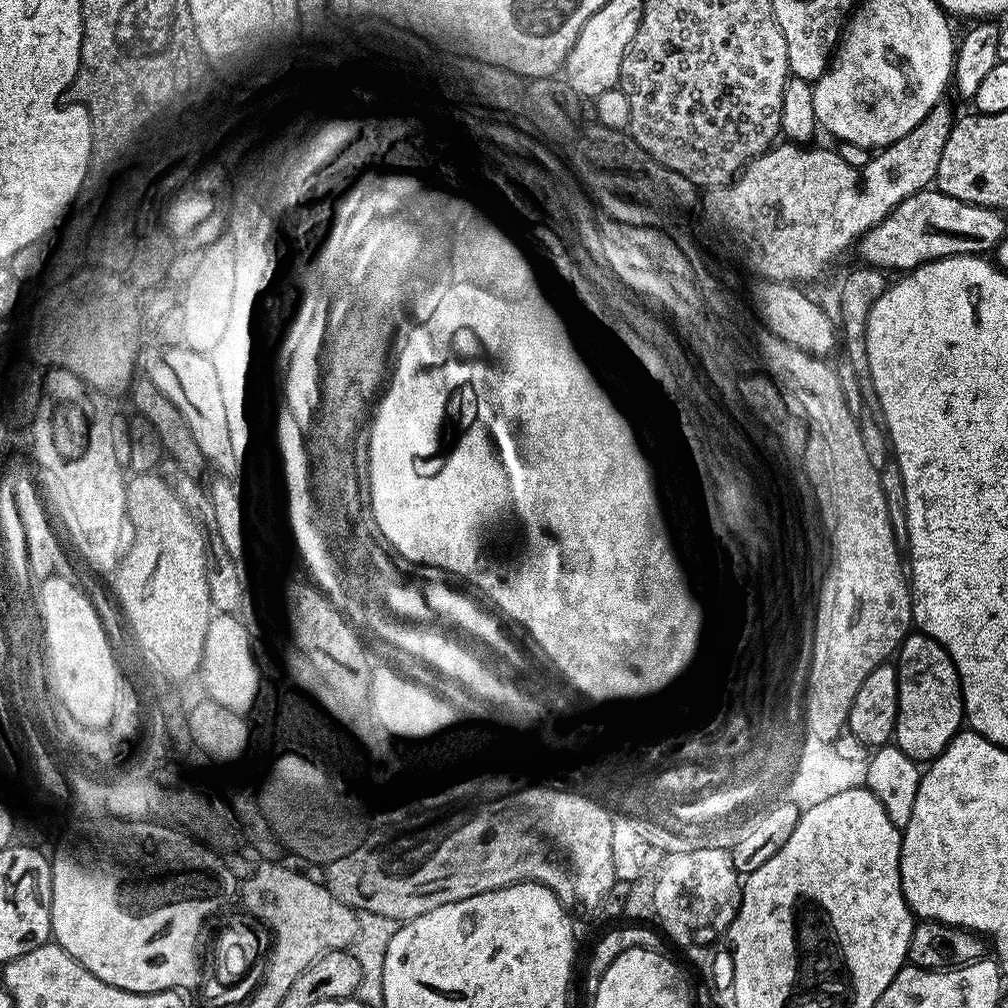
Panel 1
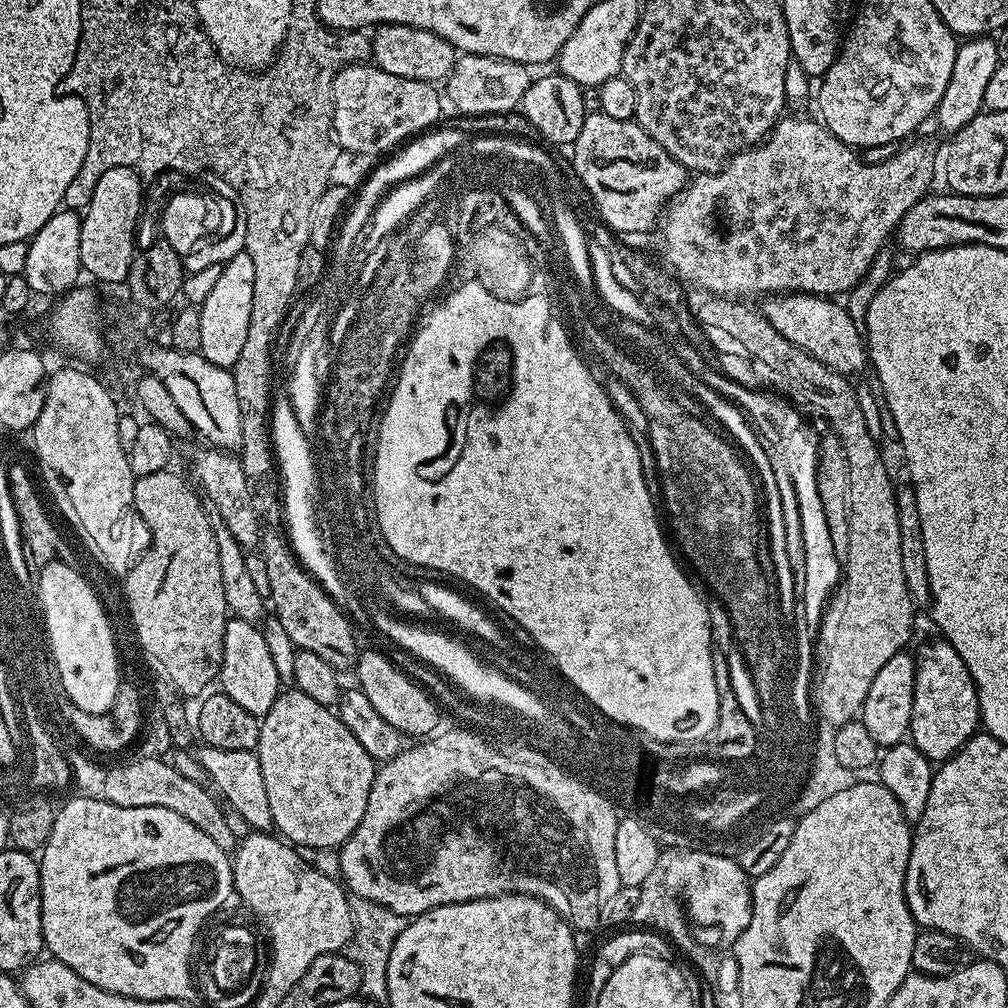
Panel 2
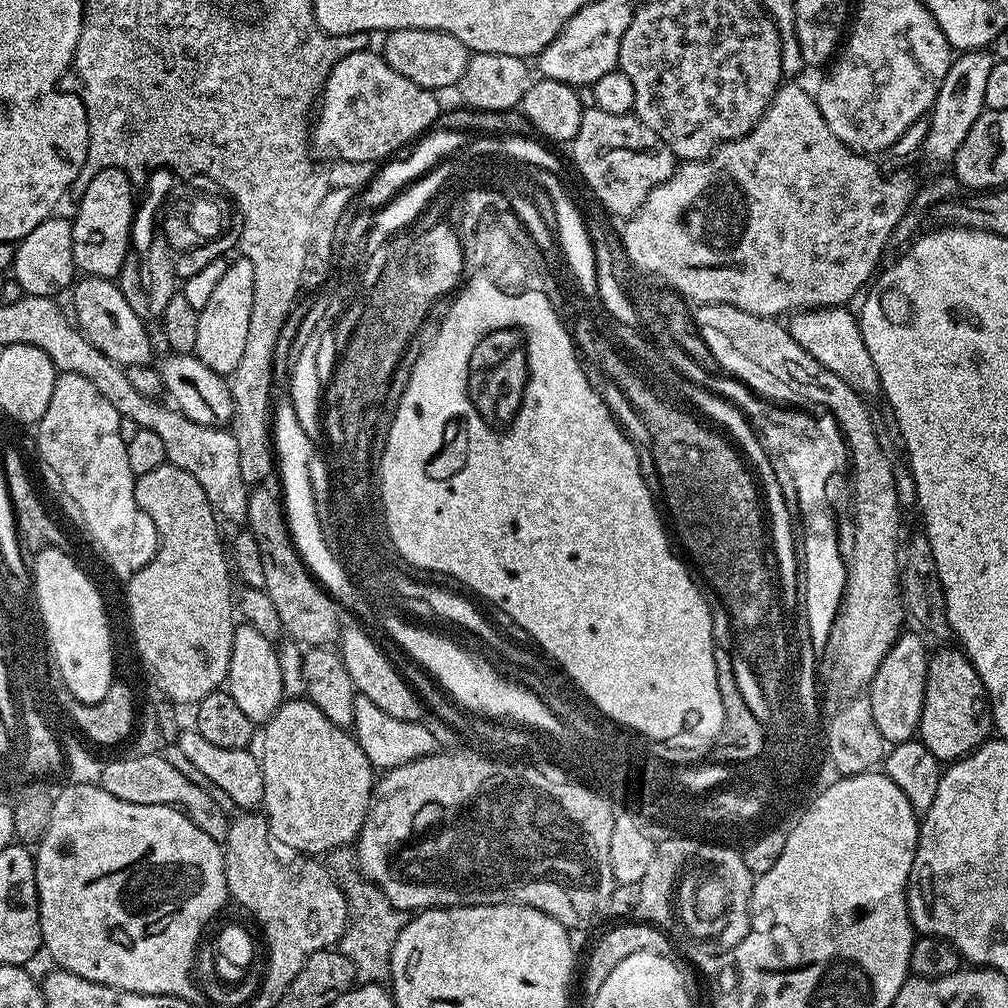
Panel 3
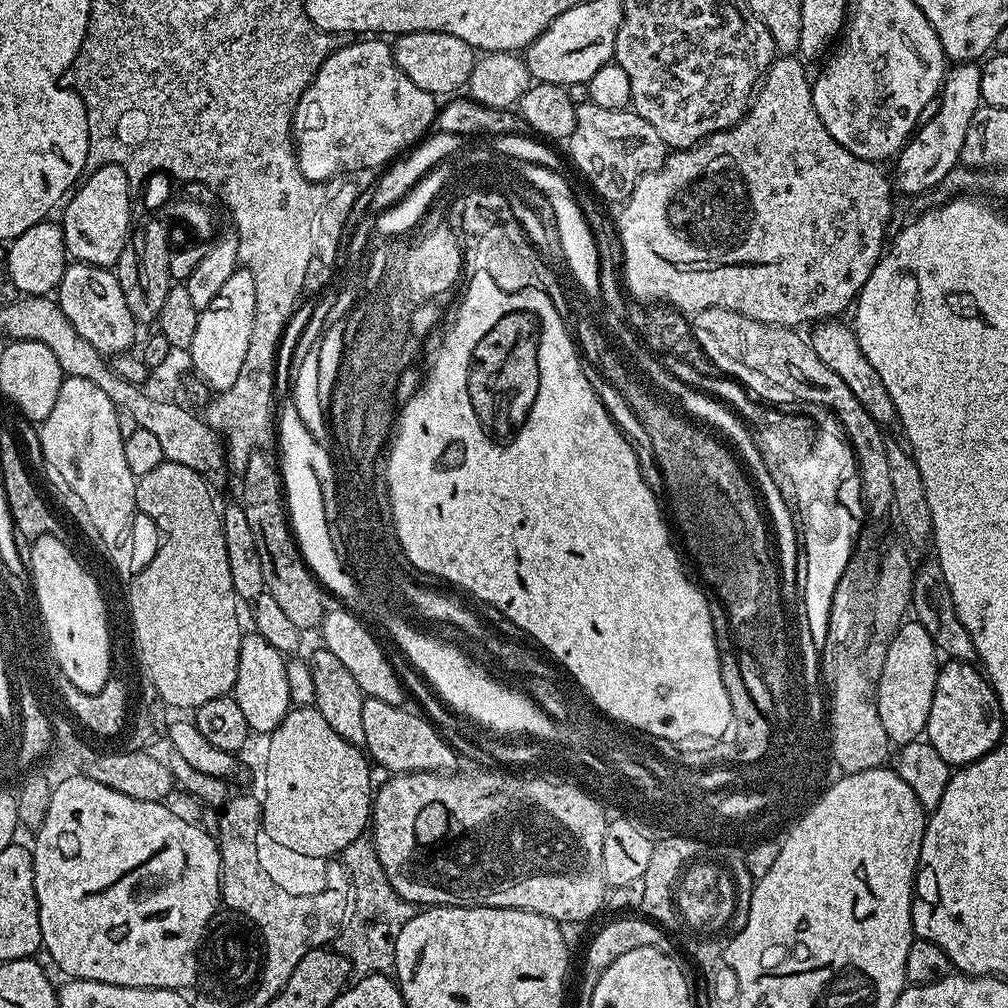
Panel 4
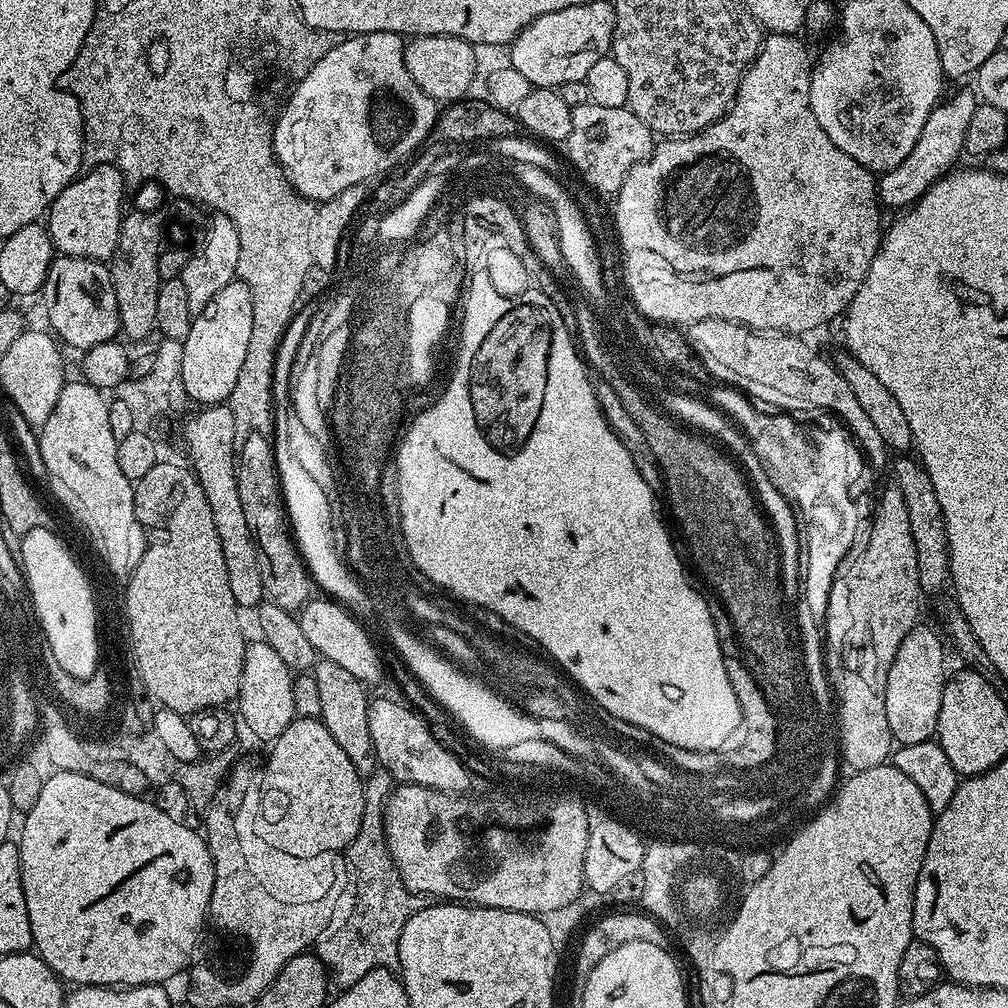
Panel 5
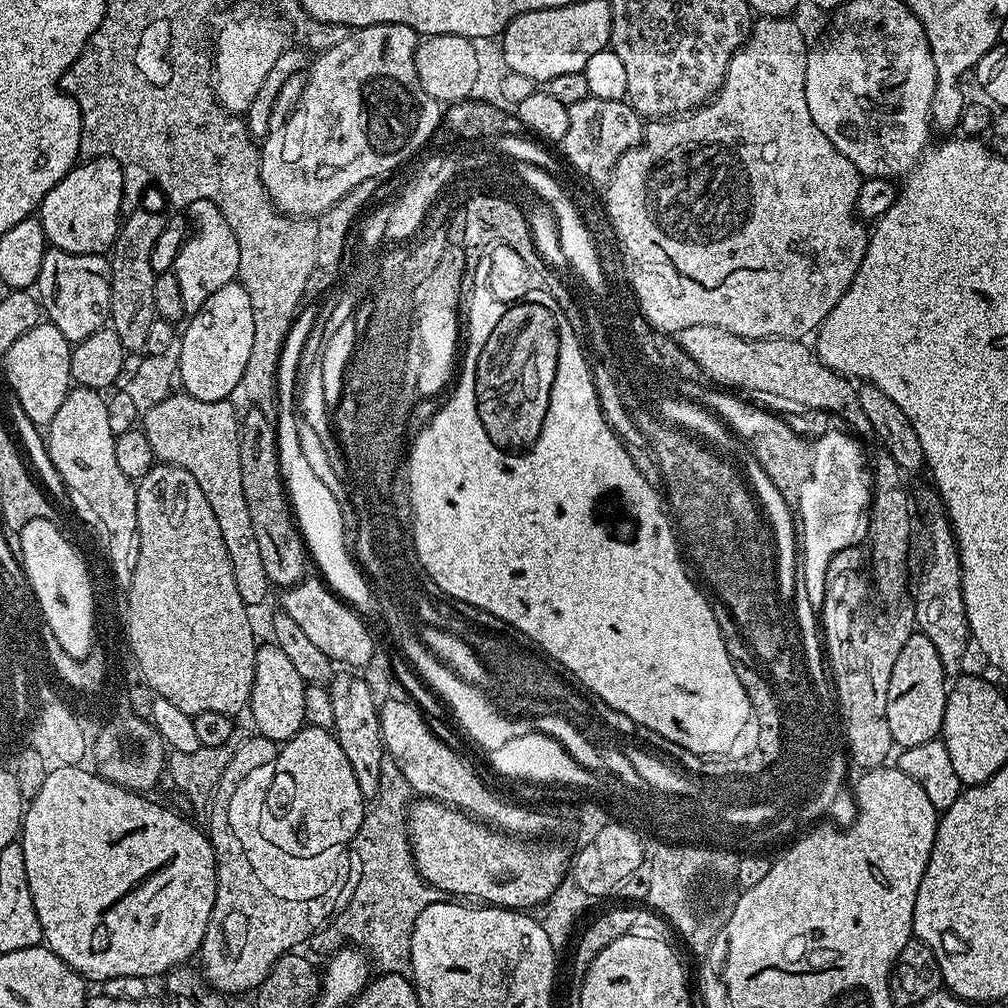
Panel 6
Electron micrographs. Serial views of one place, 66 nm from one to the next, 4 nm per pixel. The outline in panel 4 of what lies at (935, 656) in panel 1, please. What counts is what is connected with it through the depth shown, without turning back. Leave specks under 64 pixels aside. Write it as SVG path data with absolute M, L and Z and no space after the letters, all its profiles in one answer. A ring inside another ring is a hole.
M948 660L943 665L934 686L934 702L930 702L930 718L926 729L928 743L942 754L949 766L972 764L1001 743L1006 718L1000 713L1000 703L983 671L961 660Z

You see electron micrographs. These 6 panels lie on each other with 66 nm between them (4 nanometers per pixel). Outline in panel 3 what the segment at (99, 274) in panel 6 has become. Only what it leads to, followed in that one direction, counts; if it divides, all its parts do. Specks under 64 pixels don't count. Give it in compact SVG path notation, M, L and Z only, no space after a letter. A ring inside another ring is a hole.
M84 276L77 279L70 289L74 323L83 332L90 343L98 346L115 364L129 366L147 365L152 359L152 348L148 345L148 332L145 321L141 320L134 310L130 310L130 302L122 294L116 280L104 280L100 276Z

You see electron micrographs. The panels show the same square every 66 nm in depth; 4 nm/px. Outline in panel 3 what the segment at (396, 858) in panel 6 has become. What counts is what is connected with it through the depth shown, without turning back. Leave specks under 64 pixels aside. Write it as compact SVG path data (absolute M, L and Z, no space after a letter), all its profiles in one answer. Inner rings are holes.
M351 847L333 848L336 856L326 856L328 873L344 891L348 903L348 925L340 937L338 951L354 962L357 977L369 984L384 984L392 974L392 951L398 934L407 926L410 916L405 909L395 908L381 888L361 872Z

